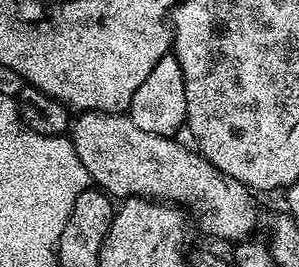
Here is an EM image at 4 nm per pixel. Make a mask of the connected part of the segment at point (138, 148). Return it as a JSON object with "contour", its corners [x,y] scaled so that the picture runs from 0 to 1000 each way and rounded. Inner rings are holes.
{"contour":[[[284,416],[261,438],[271,442],[261,453],[254,442],[237,468],[237,524],[251,551],[251,581],[264,581],[264,610],[291,625],[301,682],[321,704],[348,708],[368,742],[492,738],[515,753],[602,768],[652,831],[656,854],[699,873],[702,891],[742,888],[789,910],[823,899],[843,876],[833,869],[860,843],[860,783],[846,772],[849,727],[833,697],[732,640],[689,588],[676,588],[629,539],[602,543],[579,513],[505,506],[505,491],[475,491],[468,476],[452,476],[452,461],[428,431],[401,423]]]}

